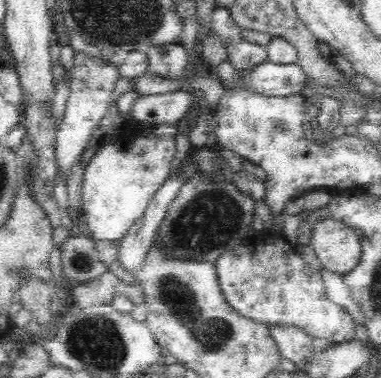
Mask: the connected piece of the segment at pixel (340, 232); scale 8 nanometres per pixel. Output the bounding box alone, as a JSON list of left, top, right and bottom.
[310,217,362,274]

